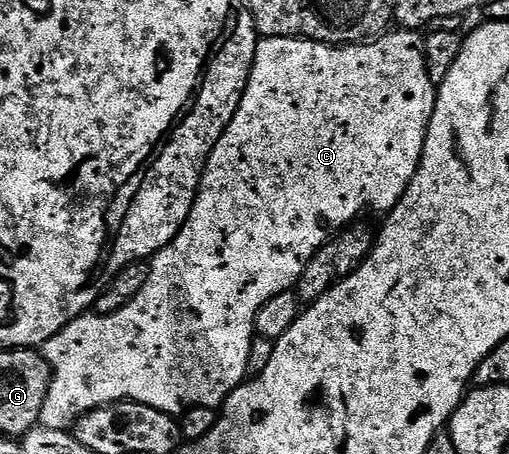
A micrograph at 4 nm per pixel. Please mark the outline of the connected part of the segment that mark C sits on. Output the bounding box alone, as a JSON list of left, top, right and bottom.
[39,27,437,430]

